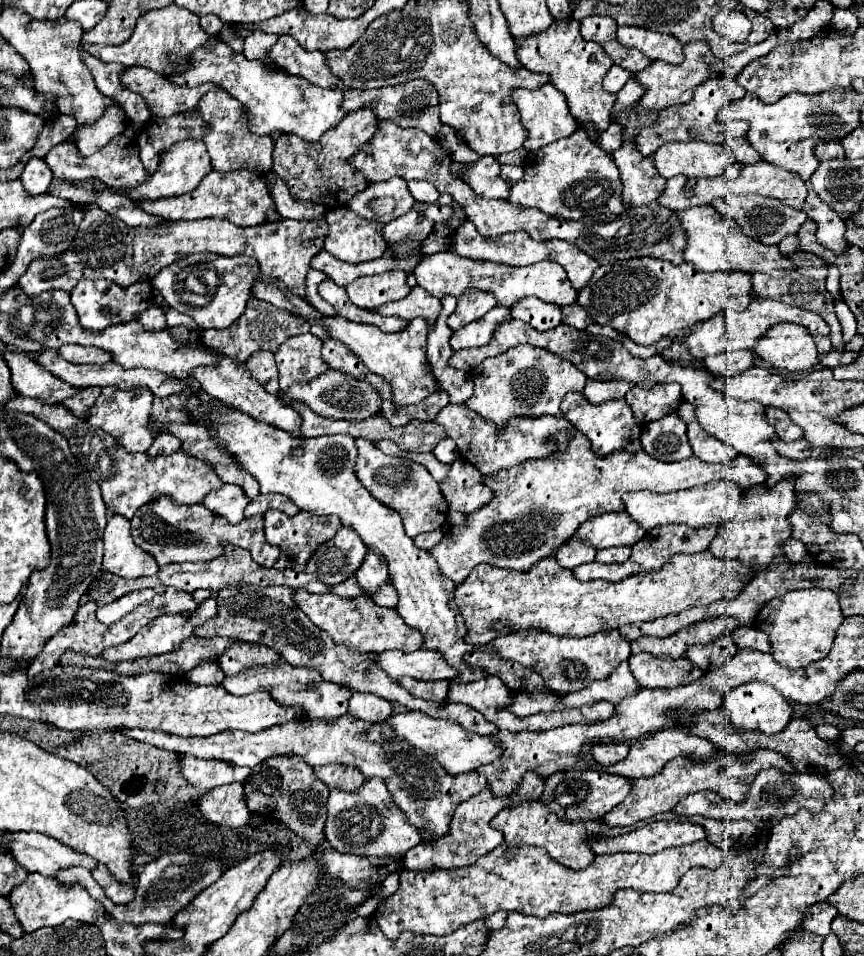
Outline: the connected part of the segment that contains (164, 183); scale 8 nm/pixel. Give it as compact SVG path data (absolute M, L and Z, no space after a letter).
M188 139L188 141L176 143L168 151L164 151L158 171L148 181L144 181L140 187L134 187L134 189L122 189L122 193L130 195L130 199L178 197L178 195L184 195L184 193L196 189L196 185L202 181L202 177L208 175L210 171L212 171L212 165L210 165L210 157L208 157L206 145L202 141Z

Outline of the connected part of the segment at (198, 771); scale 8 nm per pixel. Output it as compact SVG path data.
M192 755L182 757L184 777L198 789L214 789L218 785L244 781L250 775L248 767L236 767L214 759L196 759Z

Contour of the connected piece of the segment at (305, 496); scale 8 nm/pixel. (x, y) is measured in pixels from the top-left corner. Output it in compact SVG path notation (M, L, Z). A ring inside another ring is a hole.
M222 407L218 411L218 417L216 417L214 423L208 423L208 429L212 431L214 437L218 437L220 443L224 443L226 451L230 455L234 455L242 463L242 467L248 469L258 479L260 493L286 495L304 511L312 511L316 515L338 515L344 525L352 525L354 531L360 535L360 539L366 543L366 547L372 547L372 551L376 551L380 557L386 559L388 569L390 569L390 577L392 577L392 585L396 587L398 597L400 597L396 611L406 621L406 625L410 625L410 627L414 627L416 631L422 633L422 637L424 637L422 649L440 651L442 657L446 659L446 663L458 671L456 679L448 679L448 683L480 679L480 673L484 673L484 671L480 671L480 667L468 667L468 663L464 663L464 655L468 651L472 651L472 645L464 643L466 627L464 627L464 621L460 617L458 605L454 603L454 587L456 585L440 573L436 559L432 559L432 555L428 555L428 551L414 547L414 541L408 535L404 535L400 515L392 513L390 507L384 507L380 501L372 499L372 495L368 495L368 491L362 487L362 483L360 483L360 479L356 477L356 471L354 471L356 459L358 459L354 437L350 437L350 435L324 435L324 437L314 437L314 439L298 439L298 437L292 437L292 435L280 431L278 427L268 427L268 423L260 423L260 421L240 413L240 411L226 409L226 407ZM296 447L302 447L302 451L304 451L300 461L290 459L290 451L296 449Z

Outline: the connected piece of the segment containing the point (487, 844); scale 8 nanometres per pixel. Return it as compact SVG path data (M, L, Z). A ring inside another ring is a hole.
M528 771L522 779L522 787L512 795L512 797L492 797L490 789L486 787L484 791L480 791L478 795L470 797L468 801L460 803L452 823L450 823L450 833L442 839L438 839L436 843L420 843L416 847L412 847L406 855L404 855L404 867L412 869L412 871L424 871L429 867L440 867L440 869L454 869L454 867L468 867L472 863L476 863L476 859L488 855L490 851L494 851L496 847L500 847L500 843L504 841L504 835L500 835L500 831L496 831L490 821L504 809L504 807L512 807L516 803L522 803L524 799L538 799L538 777L536 773Z

